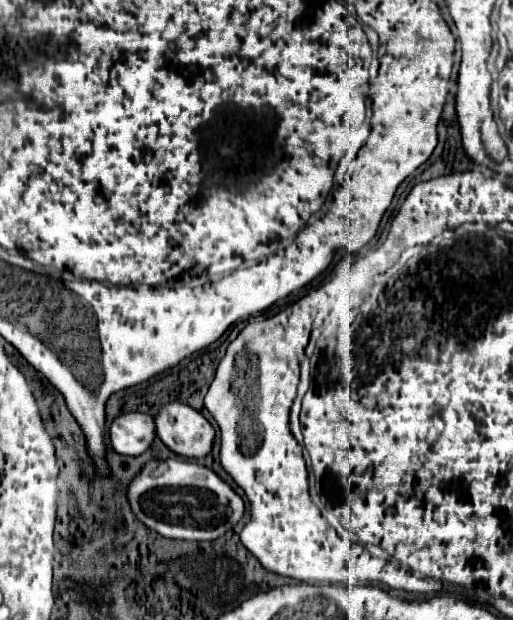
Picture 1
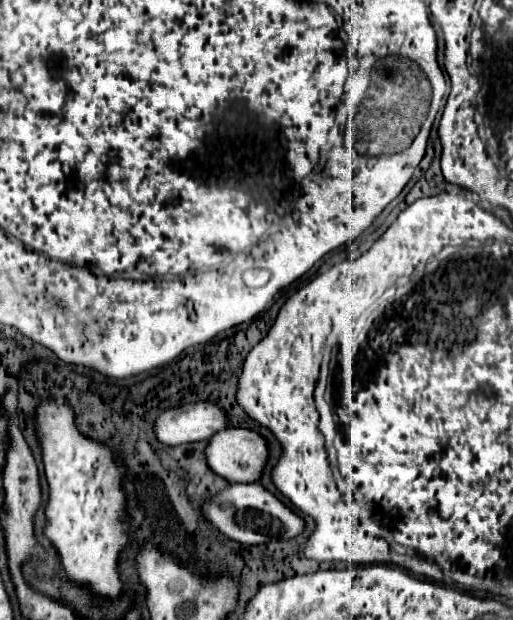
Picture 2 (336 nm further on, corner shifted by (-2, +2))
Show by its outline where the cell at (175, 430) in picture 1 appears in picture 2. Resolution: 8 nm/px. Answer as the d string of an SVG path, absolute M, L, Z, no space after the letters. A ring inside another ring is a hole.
M225 428L215 432L207 440L205 458L209 468L223 476L227 482L257 482L261 476L261 468L267 460L267 442L253 430L245 428Z

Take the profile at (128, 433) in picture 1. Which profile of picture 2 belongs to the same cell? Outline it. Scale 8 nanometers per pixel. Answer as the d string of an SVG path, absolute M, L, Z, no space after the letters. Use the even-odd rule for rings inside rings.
M197 402L165 410L161 416L157 416L153 430L161 444L179 446L207 440L221 428L227 428L225 412L211 402Z

